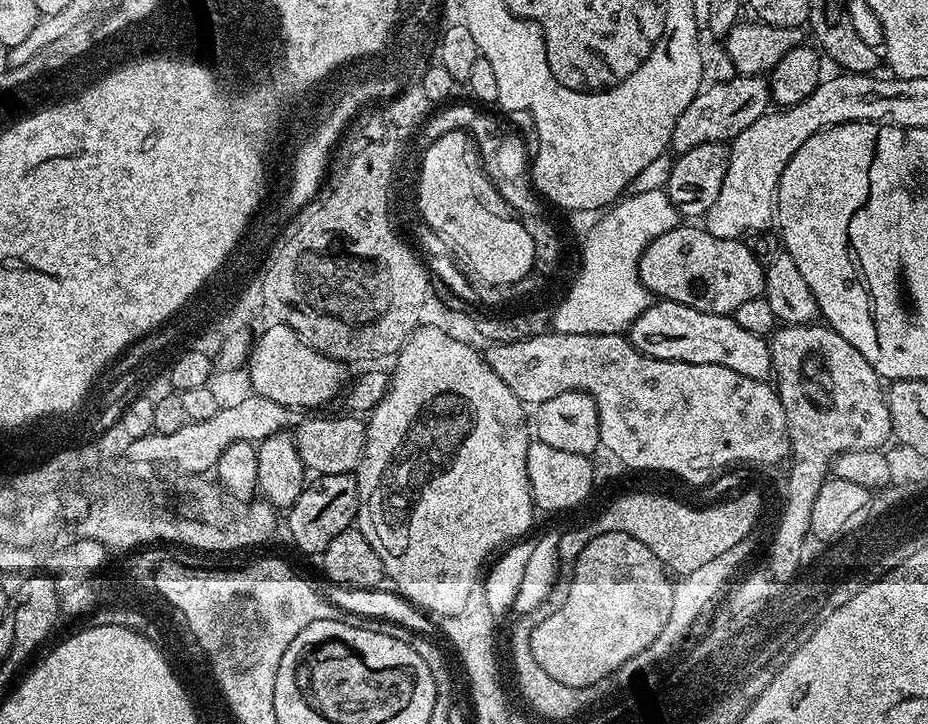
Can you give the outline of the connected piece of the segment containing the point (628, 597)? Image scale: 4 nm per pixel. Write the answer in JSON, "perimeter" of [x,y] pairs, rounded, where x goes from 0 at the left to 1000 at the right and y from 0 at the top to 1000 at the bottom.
{"perimeter":[[[654,735],[637,746],[631,760],[623,765],[614,790],[615,819],[611,833],[573,872],[571,898],[575,903],[575,914],[580,914],[597,942],[630,950],[666,925],[705,888],[726,837],[726,807],[704,762],[696,760],[688,743],[679,743],[679,738],[669,735]]]}

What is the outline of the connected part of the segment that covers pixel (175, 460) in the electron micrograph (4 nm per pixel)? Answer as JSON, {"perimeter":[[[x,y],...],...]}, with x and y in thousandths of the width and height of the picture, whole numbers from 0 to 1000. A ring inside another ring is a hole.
{"perimeter":[[[273,541],[266,546],[248,561],[236,562],[224,580],[202,581],[195,593],[185,599],[170,601],[165,597],[139,609],[135,623],[138,635],[159,641],[159,646],[164,646],[166,641],[181,641],[182,646],[190,648],[196,660],[222,651],[225,653],[232,648],[234,637],[246,615],[254,610],[279,612],[287,604],[301,601],[317,591],[328,579],[324,568],[308,564],[284,546]]]}

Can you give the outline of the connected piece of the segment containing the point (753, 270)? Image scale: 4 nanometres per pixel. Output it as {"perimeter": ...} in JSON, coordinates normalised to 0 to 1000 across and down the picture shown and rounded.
{"perimeter":[[[758,312],[737,314],[709,323],[690,354],[690,387],[704,410],[725,414],[761,434],[788,436],[800,417],[823,407],[824,366],[801,330],[769,329]]]}

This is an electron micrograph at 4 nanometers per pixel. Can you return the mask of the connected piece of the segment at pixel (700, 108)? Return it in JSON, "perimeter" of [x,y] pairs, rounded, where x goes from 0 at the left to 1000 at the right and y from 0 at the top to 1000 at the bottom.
{"perimeter":[[[790,104],[791,108],[759,120],[745,134],[739,152],[732,159],[723,182],[722,204],[733,214],[756,196],[783,198],[793,191],[805,174],[824,159],[831,145],[831,127],[820,105]]]}

